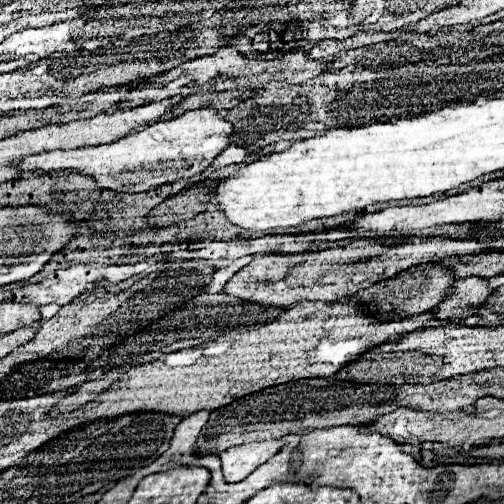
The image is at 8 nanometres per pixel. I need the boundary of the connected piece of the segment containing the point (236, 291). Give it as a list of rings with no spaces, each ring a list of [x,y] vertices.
[[[430,237],[430,239],[410,239],[400,245],[382,243],[378,239],[358,239],[358,241],[346,241],[344,247],[332,247],[324,251],[314,253],[298,253],[298,255],[266,255],[256,257],[250,265],[240,269],[224,287],[224,293],[236,295],[244,301],[254,301],[260,305],[272,305],[272,307],[292,307],[300,301],[342,301],[346,297],[356,295],[358,291],[390,279],[398,275],[404,269],[410,269],[420,263],[438,263],[442,259],[454,257],[454,255],[472,255],[482,253],[488,249],[488,241],[476,241],[476,239],[442,239],[442,237]]]

